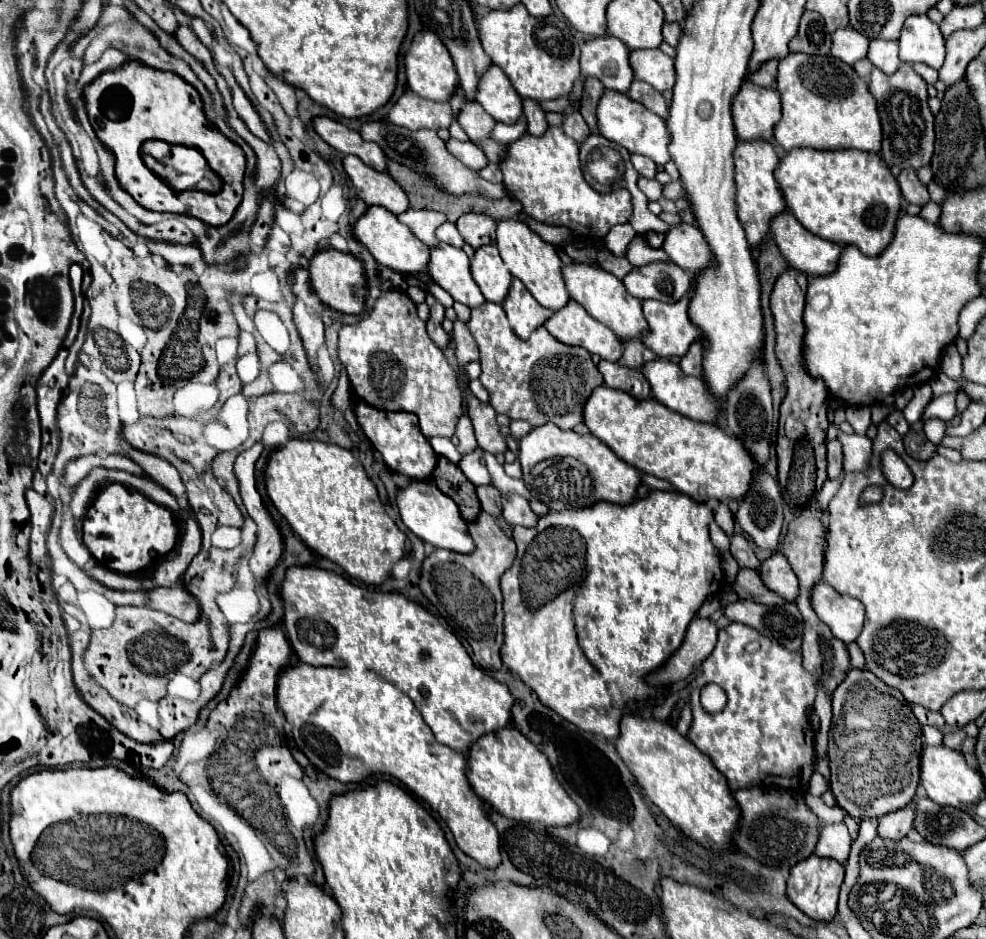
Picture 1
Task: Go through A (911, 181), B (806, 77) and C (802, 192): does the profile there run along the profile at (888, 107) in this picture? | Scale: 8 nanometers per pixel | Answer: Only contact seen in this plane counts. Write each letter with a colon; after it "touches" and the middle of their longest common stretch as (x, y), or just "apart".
A: touches (910, 167)
B: touches (878, 114)
C: touches (883, 160)

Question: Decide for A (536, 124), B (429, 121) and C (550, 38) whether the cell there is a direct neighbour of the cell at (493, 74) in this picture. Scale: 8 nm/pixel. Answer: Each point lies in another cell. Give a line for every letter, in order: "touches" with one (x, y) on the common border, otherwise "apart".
A: touches (522, 107)
B: apart
C: touches (508, 79)

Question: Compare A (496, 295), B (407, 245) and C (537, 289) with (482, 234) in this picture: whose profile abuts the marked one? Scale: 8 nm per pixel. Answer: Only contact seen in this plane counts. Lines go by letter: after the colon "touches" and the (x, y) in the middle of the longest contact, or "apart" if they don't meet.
A: touches (485, 245)
B: apart
C: touches (496, 232)

